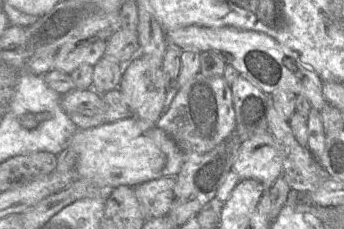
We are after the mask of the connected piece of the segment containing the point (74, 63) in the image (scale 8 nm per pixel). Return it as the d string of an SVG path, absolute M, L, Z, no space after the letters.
M106 41L85 46L63 47L55 55L53 70L70 74L81 65L95 66L104 56Z

